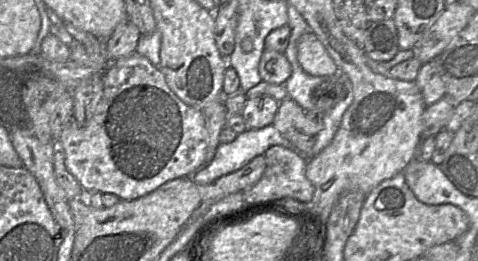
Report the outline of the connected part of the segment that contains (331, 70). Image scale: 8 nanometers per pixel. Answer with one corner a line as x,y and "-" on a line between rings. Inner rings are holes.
312,31
300,36
297,59
303,70
312,76
332,76
337,72
333,59

